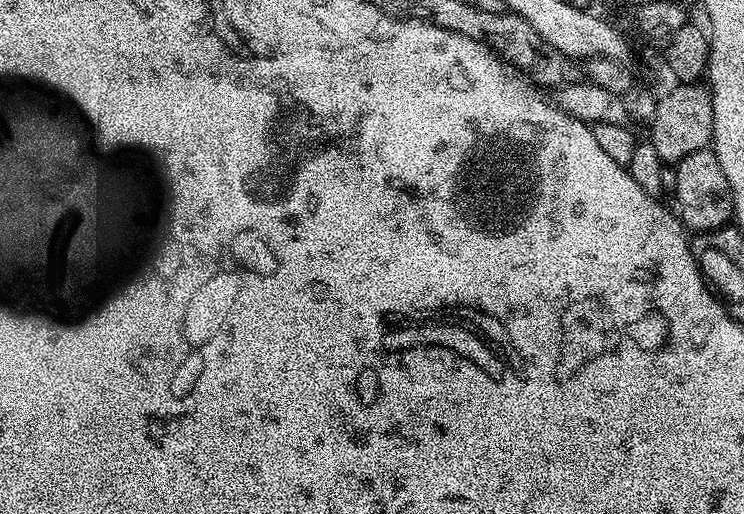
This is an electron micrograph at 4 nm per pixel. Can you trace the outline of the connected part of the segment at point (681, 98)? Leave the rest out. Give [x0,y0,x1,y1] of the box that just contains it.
[648,82,713,166]

